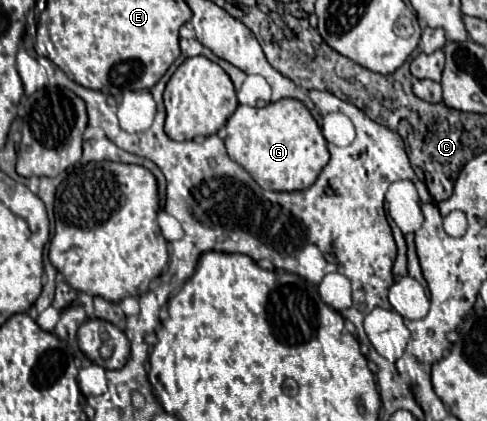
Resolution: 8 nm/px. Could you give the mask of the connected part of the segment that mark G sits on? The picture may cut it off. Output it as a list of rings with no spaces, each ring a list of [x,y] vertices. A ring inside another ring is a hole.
[[[282,98],[264,108],[238,106],[226,124],[226,150],[248,174],[264,188],[276,192],[294,192],[310,188],[320,170],[328,164],[330,152],[326,138],[310,110],[294,98]]]

